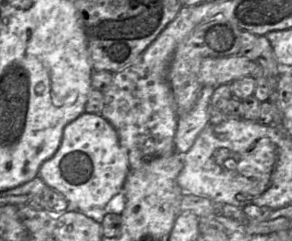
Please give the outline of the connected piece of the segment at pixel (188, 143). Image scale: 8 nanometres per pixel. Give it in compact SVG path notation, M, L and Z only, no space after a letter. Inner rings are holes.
M204 86L194 107L179 115L175 135L177 153L185 154L193 146L200 132L208 124L208 106L216 87Z

